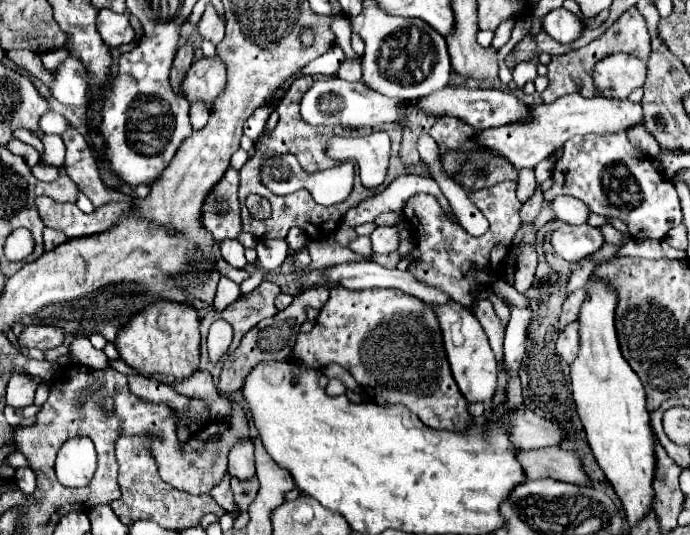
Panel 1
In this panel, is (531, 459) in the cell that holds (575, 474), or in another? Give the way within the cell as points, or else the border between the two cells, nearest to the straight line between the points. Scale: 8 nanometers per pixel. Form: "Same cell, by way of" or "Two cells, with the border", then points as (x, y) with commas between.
Same cell, by way of (553, 464)

